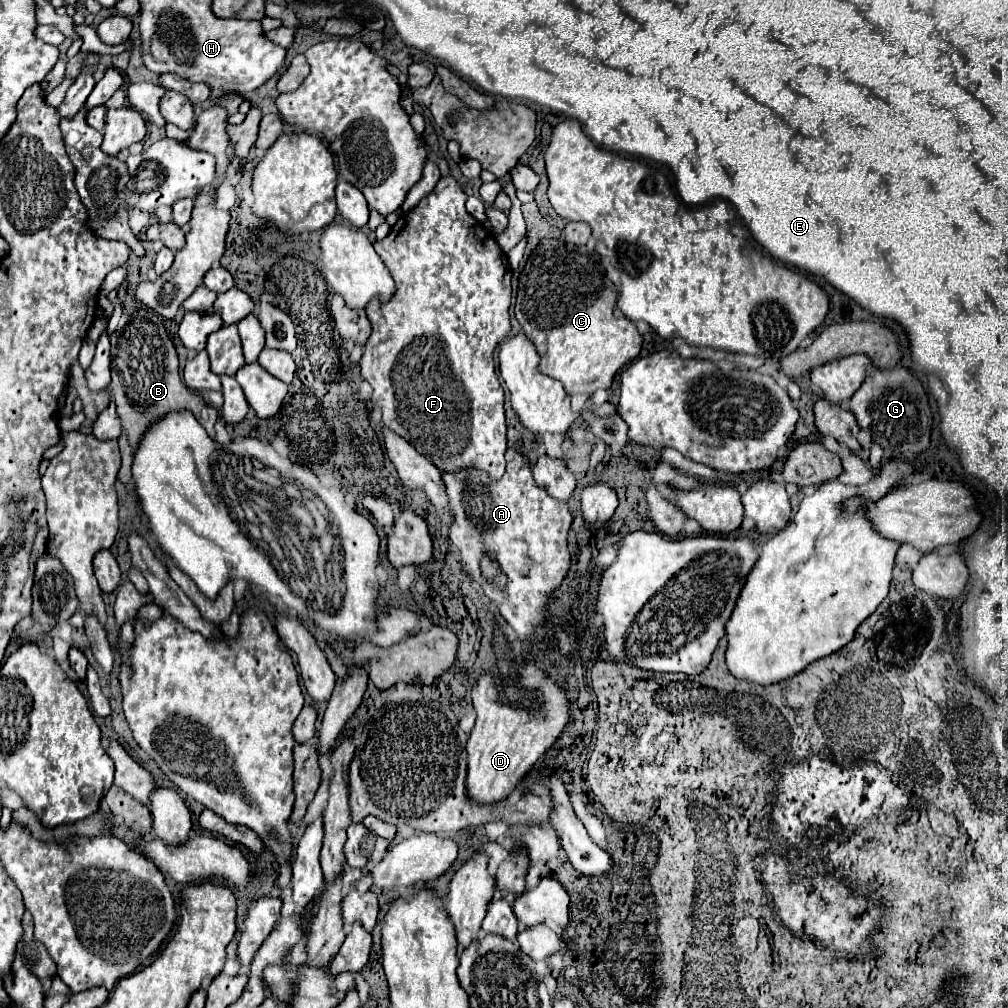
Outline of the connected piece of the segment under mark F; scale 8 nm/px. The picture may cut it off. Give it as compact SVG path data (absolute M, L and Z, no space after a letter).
M448 176L448 178L440 178L440 182L436 184L434 192L430 196L426 196L412 212L408 212L406 216L402 216L390 230L390 234L374 244L374 250L378 252L378 256L382 258L382 262L386 264L386 268L390 270L394 282L396 282L396 292L392 296L390 302L378 302L372 300L366 306L366 314L368 320L372 322L372 336L368 338L366 346L364 346L364 354L360 360L360 374L366 382L370 382L370 386L374 388L372 394L372 406L378 408L382 412L382 424L396 432L398 436L402 436L406 442L410 442L424 458L428 458L436 468L456 474L458 470L466 470L466 468L476 468L486 472L492 480L498 480L504 474L504 452L506 452L506 416L504 416L504 390L496 378L496 368L494 368L494 350L496 346L510 334L512 324L510 324L510 314L508 314L508 306L510 306L510 298L512 298L512 288L510 288L510 276L512 276L512 268L506 268L506 258L502 248L498 246L498 242L494 240L492 230L488 230L482 222L478 222L476 218L472 218L464 204L466 204L466 194L464 190L458 186L458 182Z

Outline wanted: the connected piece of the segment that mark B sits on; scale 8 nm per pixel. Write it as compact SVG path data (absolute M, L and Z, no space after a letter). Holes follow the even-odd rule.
M138 308L128 316L128 322L114 330L110 336L112 342L112 380L110 380L110 392L116 402L116 412L122 424L122 434L118 438L120 454L122 454L122 466L118 472L118 478L132 488L130 480L130 466L132 466L132 454L136 452L138 440L144 434L144 430L150 426L152 420L160 418L162 414L170 410L186 408L190 410L196 420L206 428L210 436L214 436L214 422L218 420L218 410L208 406L200 394L192 394L180 380L178 372L178 356L176 348L164 328L164 320L154 314L148 308ZM148 348L162 348L160 350L148 350ZM142 354L148 354L148 366L142 366Z

